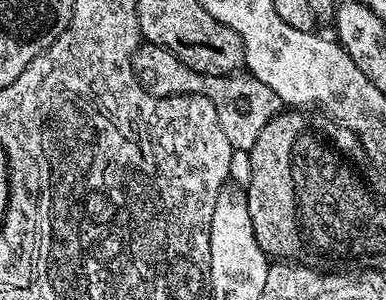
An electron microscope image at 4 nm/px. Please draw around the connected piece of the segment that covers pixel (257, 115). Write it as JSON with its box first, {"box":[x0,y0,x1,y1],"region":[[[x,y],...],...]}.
{"box":[133,44,283,152],"region":[[[142,44],[133,56],[133,76],[145,90],[146,95],[154,98],[188,96],[200,94],[215,108],[219,124],[233,145],[234,151],[248,152],[255,144],[259,132],[282,109],[283,104],[267,84],[263,84],[248,72],[232,74],[204,74],[187,68],[164,46]]]}

